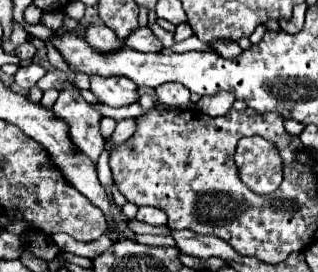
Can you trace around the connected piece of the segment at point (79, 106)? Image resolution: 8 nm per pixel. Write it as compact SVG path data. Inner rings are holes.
M61 90L51 110L55 110L55 114L67 122L75 150L79 150L79 154L87 154L87 158L97 164L97 158L105 148L105 140L99 132L101 114L95 112L77 90Z

